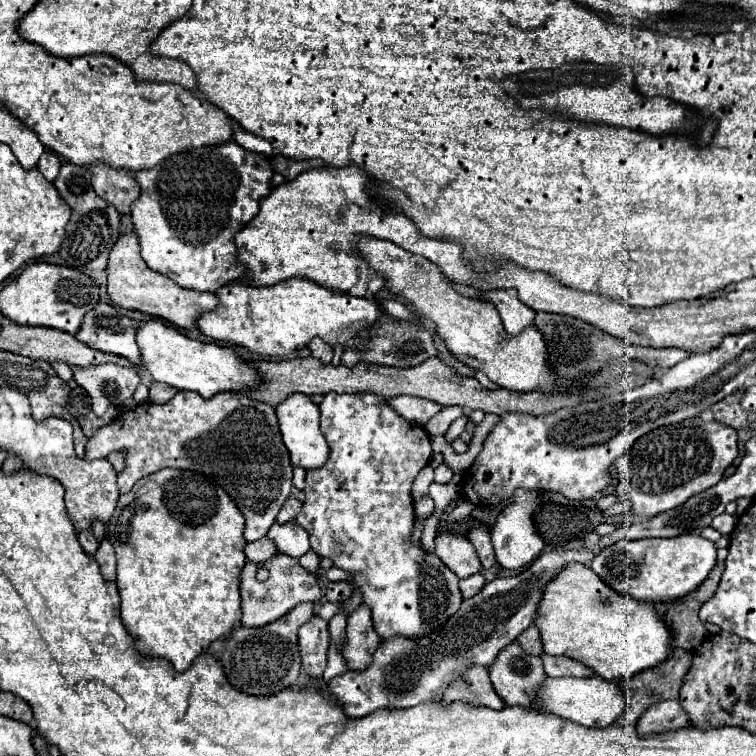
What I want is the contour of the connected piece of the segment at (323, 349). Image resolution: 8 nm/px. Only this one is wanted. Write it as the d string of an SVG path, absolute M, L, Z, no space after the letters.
M314 338L314 340L308 344L308 350L310 350L310 356L312 356L312 358L318 358L322 364L330 364L330 362L332 362L332 356L334 356L332 346L326 344L324 340Z

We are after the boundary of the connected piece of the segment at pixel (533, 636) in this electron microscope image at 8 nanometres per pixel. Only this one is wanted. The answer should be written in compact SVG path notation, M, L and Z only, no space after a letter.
M534 624L528 626L528 632L522 632L522 634L520 634L520 640L516 640L516 642L520 642L520 646L524 648L524 652L528 652L528 654L532 654L532 656L540 656L540 654L542 654L540 634L538 634L538 630L536 630Z

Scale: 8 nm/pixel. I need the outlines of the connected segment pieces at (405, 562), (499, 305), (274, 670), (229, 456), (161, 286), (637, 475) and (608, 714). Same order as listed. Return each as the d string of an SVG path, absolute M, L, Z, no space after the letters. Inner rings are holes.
M330 392L324 396L322 404L320 404L320 430L328 440L330 446L330 456L326 460L326 464L322 468L314 468L306 472L306 486L302 488L306 500L302 506L300 516L296 518L296 524L300 524L308 536L310 536L310 548L318 554L318 556L328 556L334 566L350 572L350 584L352 590L358 592L362 596L362 606L368 606L372 610L372 620L374 620L374 630L382 636L382 638L390 638L396 634L402 636L424 636L434 632L438 626L442 626L442 622L446 622L462 604L462 596L458 590L458 576L434 554L434 552L426 552L422 548L420 542L414 542L414 526L416 526L416 518L414 518L414 504L412 504L412 482L418 476L418 472L428 464L430 456L432 456L432 448L430 448L430 436L424 432L422 426L416 426L408 420L404 420L402 416L398 416L388 402L378 400L372 394L336 394Z
M492 288L492 290L480 290L478 294L480 300L490 300L504 324L504 330L512 336L520 334L522 328L530 326L534 322L536 312L532 308L528 308L526 304L520 302L520 298L516 296L516 290L500 290L500 288Z
M300 604L290 614L272 624L266 624L262 628L238 626L226 642L218 642L218 648L212 654L222 662L230 686L252 696L272 696L284 688L290 688L300 672L298 630L312 618L314 604Z
M178 392L170 402L156 406L156 404L140 404L134 410L126 410L124 414L116 416L108 426L100 428L86 444L84 460L92 462L96 458L106 458L114 450L128 450L126 456L126 470L118 474L118 488L120 494L130 492L132 486L162 468L178 468L178 470L196 470L214 482L218 482L228 496L236 502L238 510L246 518L246 532L244 538L248 542L260 540L266 536L268 528L274 524L276 514L280 512L282 504L292 494L292 464L288 450L282 442L278 420L274 408L268 404L260 404L244 394L236 392L220 392L212 398L202 398L196 392Z
M136 234L120 236L120 240L116 242L116 246L110 252L106 276L108 276L108 296L114 304L118 304L122 308L140 310L150 316L164 318L170 324L184 328L184 330L198 330L198 326L196 326L198 316L202 316L204 312L216 310L216 306L218 306L218 298L214 296L214 292L208 294L208 292L180 288L172 278L148 268L148 264L144 264L144 260L140 256L140 244L138 244Z
M698 416L674 426L656 428L644 434L636 444L616 458L616 492L628 496L632 512L642 518L658 516L660 512L678 508L694 494L718 484L724 470L738 456L738 434L722 422L704 422ZM624 476L630 476L624 482Z
M590 676L590 678L548 678L536 696L540 700L538 704L564 718L572 720L582 726L610 726L616 718L620 718L626 710L626 696L620 692L620 684L614 680L604 680L600 676Z

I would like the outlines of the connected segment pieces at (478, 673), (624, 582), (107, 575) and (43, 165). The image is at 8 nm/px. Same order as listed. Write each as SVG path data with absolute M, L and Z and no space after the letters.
M482 666L470 668L462 678L448 686L444 692L444 704L448 706L450 700L462 700L470 706L486 706L492 710L502 710L506 706L504 700L494 692L488 670Z
M682 534L678 538L644 538L616 542L608 548L602 548L594 556L590 568L612 590L630 594L638 602L658 604L668 600L680 600L680 596L688 596L688 592L694 592L708 578L714 564L714 542L698 534Z
M104 540L94 556L94 560L98 562L100 566L100 572L104 576L104 580L108 582L114 582L116 580L116 558L114 558L114 548L108 540Z
M44 152L38 160L38 170L44 174L46 180L54 180L58 176L58 170L60 170L60 158L54 154L54 152Z

